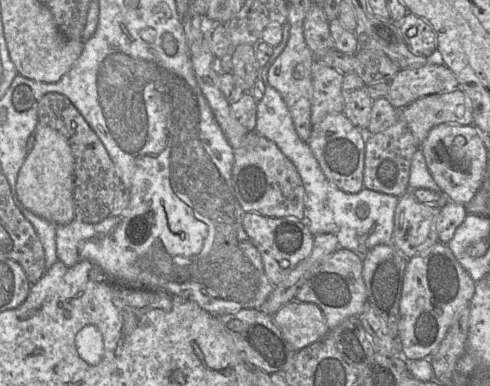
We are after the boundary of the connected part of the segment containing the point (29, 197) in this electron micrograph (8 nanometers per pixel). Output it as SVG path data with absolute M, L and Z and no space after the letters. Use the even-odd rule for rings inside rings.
M38 123L35 144L26 155L16 180L16 194L22 204L35 215L56 226L75 220L74 158L65 137L55 129Z

